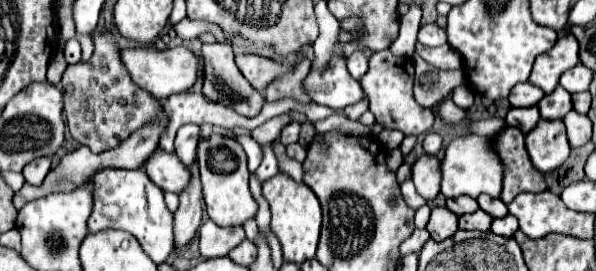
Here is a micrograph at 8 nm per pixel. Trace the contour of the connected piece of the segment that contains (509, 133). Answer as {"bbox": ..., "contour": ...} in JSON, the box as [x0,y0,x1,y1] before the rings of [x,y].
{"bbox":[493,128,545,204],"contour":[[[505,128],[493,138],[493,148],[505,166],[501,200],[509,204],[521,192],[543,192],[545,180],[529,160],[525,150],[525,136],[519,128]]]}

